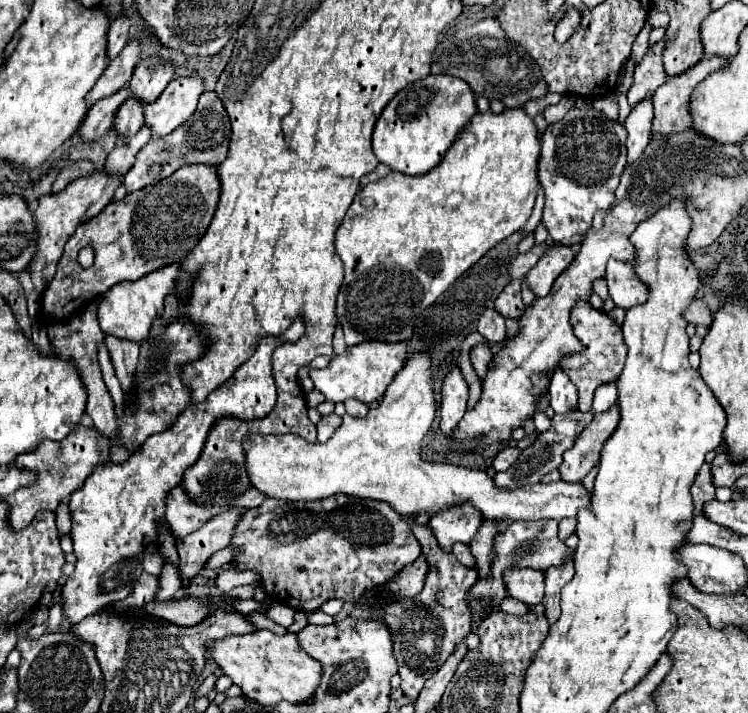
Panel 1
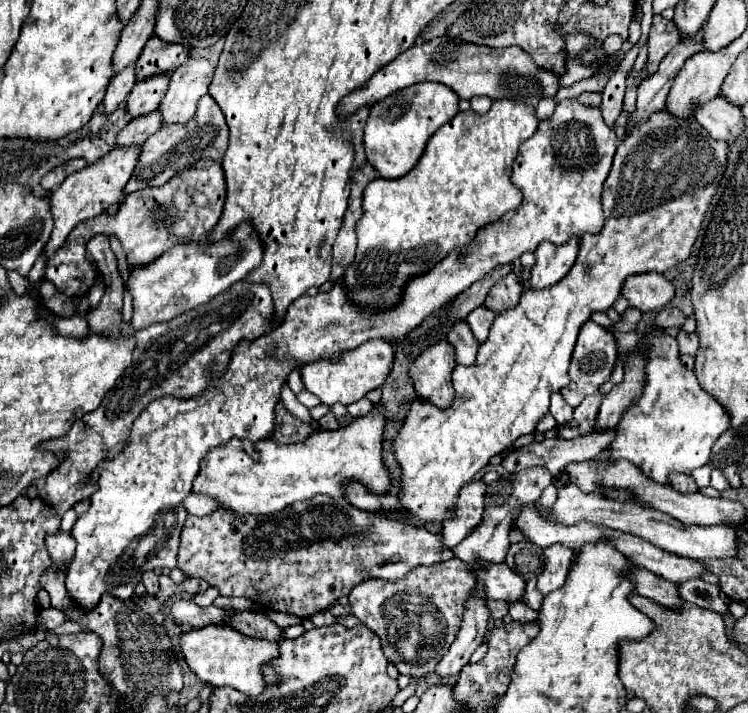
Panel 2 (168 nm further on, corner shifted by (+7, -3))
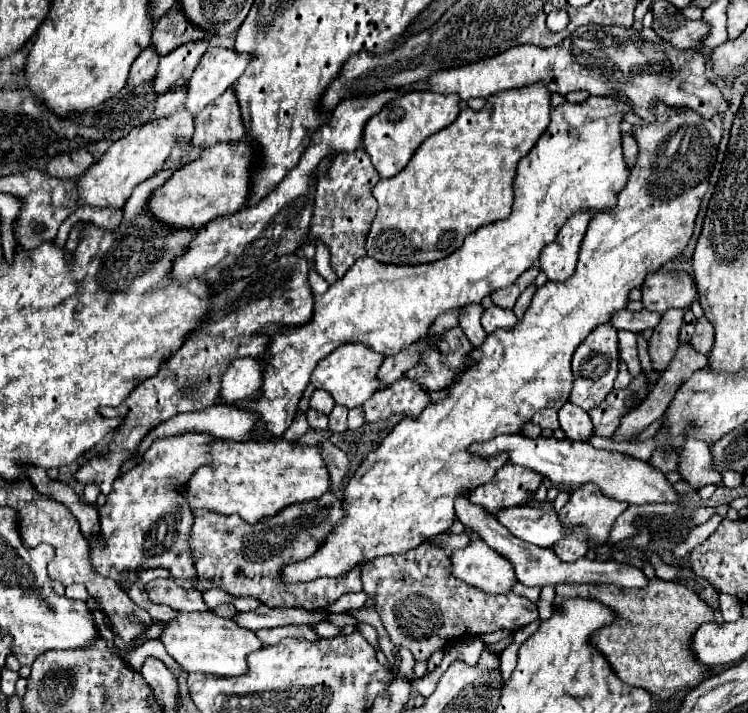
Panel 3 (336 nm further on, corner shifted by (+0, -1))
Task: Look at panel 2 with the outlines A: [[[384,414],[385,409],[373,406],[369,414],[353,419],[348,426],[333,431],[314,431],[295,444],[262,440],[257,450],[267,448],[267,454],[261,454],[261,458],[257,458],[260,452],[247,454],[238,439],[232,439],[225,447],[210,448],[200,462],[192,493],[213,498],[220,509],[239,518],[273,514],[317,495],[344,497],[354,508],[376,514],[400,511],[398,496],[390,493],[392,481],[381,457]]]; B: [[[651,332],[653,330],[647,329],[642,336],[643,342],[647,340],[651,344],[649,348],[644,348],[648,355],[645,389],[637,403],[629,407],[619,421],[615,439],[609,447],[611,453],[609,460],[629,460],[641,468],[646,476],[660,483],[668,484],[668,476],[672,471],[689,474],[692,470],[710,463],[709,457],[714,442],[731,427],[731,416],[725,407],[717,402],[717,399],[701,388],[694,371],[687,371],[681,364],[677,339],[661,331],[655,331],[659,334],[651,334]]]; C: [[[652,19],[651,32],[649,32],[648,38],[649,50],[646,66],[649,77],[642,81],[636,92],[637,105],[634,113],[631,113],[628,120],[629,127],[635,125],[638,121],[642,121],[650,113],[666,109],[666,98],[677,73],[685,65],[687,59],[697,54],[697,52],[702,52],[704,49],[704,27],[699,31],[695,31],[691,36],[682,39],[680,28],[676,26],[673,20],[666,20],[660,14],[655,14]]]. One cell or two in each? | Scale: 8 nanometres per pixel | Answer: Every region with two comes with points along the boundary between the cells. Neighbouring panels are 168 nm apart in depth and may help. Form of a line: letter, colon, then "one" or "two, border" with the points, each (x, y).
A: two, border (389, 493), (372, 492), (360, 481), (352, 479), (344, 485), (344, 496)
B: one
C: two, border (681, 38), (664, 57), (649, 76)

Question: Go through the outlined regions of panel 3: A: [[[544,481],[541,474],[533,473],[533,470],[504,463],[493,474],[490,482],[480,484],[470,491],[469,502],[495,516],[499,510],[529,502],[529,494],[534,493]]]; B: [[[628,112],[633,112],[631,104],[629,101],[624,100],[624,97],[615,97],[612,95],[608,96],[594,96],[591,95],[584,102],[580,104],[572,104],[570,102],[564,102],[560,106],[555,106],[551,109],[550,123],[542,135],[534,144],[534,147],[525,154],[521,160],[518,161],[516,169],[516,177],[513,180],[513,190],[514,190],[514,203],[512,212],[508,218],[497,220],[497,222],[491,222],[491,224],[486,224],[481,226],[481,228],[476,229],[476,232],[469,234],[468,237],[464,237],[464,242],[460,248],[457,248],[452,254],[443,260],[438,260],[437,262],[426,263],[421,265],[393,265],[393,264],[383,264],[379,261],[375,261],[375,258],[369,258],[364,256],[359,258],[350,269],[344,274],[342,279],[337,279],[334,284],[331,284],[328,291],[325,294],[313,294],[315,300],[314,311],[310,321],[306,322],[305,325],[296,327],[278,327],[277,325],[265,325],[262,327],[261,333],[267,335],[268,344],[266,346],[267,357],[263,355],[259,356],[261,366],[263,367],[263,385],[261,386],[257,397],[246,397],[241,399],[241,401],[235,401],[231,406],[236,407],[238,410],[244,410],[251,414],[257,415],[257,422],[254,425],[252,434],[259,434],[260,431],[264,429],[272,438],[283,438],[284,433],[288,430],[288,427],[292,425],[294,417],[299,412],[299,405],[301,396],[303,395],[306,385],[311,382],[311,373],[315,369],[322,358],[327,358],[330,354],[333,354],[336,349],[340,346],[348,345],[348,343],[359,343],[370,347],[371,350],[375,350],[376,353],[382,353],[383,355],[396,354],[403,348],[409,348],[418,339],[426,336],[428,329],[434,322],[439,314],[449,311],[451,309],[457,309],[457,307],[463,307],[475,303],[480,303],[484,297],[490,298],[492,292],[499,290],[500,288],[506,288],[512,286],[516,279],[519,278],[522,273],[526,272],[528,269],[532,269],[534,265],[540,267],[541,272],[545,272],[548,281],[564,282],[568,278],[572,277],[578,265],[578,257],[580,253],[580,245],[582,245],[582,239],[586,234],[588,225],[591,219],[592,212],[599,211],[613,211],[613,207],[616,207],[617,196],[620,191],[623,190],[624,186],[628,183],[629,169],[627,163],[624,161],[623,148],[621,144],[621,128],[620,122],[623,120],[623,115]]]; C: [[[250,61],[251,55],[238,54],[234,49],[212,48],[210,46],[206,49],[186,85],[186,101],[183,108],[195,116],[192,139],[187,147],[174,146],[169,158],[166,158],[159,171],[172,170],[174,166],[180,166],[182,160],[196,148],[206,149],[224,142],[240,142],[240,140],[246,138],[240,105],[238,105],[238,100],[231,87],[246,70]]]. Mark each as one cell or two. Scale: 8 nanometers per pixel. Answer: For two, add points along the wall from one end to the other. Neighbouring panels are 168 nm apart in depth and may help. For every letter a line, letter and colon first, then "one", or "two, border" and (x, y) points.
A: one
B: two, border (591, 212), (588, 210), (577, 211), (559, 229), (555, 238), (540, 251), (538, 264)
C: two, border (230, 88), (228, 87), (210, 101), (195, 116)

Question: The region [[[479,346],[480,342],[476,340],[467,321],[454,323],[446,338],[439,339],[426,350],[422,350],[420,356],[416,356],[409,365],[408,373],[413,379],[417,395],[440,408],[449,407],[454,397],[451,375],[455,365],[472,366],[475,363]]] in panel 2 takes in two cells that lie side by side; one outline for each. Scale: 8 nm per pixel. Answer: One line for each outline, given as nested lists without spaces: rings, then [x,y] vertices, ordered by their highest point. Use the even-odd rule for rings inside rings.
[[[467,321],[454,323],[445,339],[453,345],[456,365],[472,366],[475,363],[480,342],[476,340]]]
[[[445,338],[422,350],[408,368],[417,395],[440,408],[449,407],[454,397],[451,375],[455,365],[455,350]]]

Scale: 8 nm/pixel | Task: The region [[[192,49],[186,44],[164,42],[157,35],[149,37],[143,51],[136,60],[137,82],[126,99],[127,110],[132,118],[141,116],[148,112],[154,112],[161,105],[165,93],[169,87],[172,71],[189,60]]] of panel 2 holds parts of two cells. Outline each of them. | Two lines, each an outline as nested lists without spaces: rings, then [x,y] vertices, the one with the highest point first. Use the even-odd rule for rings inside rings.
[[[157,35],[149,37],[136,60],[138,80],[145,80],[157,73],[172,72],[189,60],[192,49],[186,44],[164,42]]]
[[[172,72],[157,73],[145,80],[138,80],[126,99],[132,118],[154,112],[161,105],[169,87]]]

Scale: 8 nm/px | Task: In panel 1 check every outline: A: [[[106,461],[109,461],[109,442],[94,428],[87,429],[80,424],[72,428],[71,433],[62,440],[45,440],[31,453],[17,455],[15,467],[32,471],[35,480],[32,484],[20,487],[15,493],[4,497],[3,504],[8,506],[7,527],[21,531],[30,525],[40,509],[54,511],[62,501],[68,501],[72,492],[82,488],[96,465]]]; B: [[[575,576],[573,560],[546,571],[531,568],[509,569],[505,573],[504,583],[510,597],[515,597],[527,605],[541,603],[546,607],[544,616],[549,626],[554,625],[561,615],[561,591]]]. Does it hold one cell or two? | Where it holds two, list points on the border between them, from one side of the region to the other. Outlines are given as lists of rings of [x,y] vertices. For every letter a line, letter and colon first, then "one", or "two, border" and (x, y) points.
A: one
B: two, border (545, 571), (544, 593), (541, 603)

